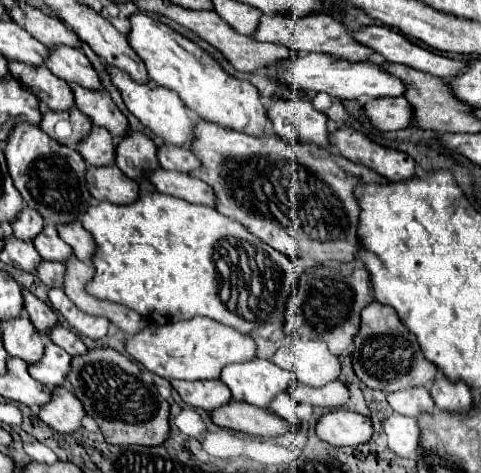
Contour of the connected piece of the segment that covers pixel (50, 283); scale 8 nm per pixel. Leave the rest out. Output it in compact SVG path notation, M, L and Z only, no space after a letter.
M42 262L36 270L38 278L48 286L48 288L62 288L64 286L64 274L66 266L60 262Z

